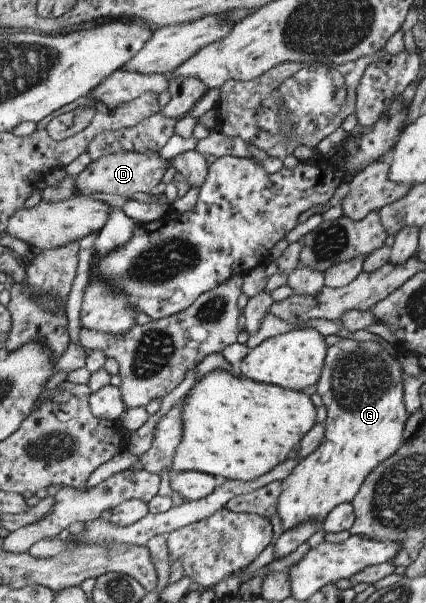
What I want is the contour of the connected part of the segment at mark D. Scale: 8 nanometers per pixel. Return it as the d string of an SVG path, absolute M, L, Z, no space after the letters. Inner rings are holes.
M153 151L106 155L91 161L83 172L75 176L77 194L91 196L95 193L105 193L129 198L137 193L150 193L162 182L163 174L170 171L171 161L161 158L159 153Z

